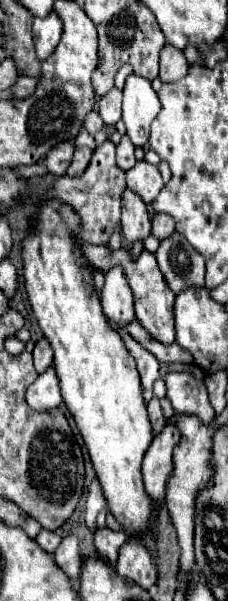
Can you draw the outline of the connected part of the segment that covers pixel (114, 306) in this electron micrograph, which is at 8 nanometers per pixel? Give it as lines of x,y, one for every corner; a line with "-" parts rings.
114,267
106,275
106,283
102,289
102,311
106,313
106,319
116,327
118,333
124,333
126,323
132,323
134,319
134,301
132,291
128,287
126,275
120,267

